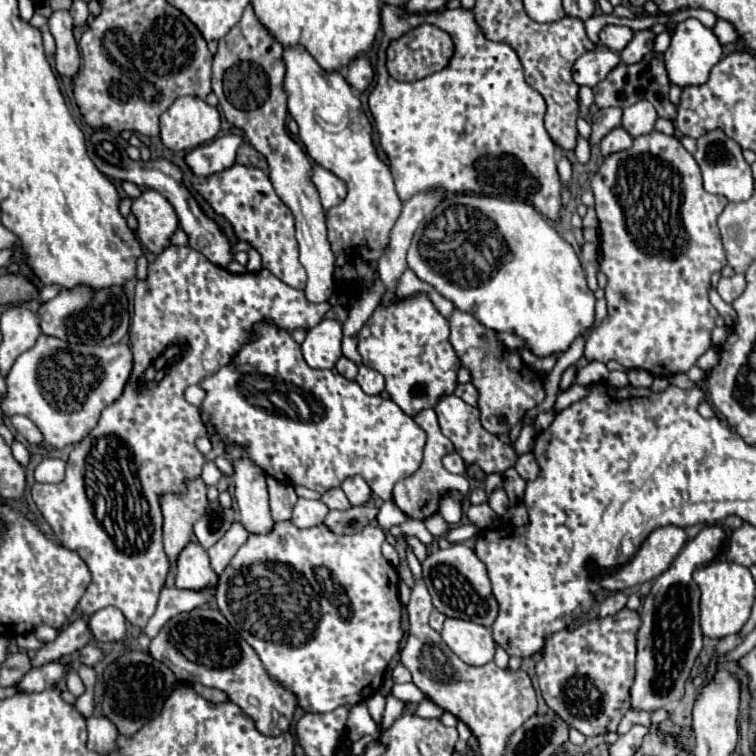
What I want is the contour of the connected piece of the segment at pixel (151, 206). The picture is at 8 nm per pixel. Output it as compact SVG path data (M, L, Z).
M144 190L140 198L132 202L132 214L138 220L136 238L152 254L160 254L168 244L170 236L178 228L178 218L172 204L156 190Z

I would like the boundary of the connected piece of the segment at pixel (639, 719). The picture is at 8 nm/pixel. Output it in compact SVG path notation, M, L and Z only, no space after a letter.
M630 708L622 718L616 732L619 735L626 734L635 725L643 725L649 728L651 726L650 718L650 713Z

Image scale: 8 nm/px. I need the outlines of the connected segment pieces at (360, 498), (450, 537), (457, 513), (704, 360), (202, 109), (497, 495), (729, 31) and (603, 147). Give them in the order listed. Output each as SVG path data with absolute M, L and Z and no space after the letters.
M350 476L342 482L342 490L348 496L348 500L352 502L352 506L362 506L368 504L372 498L372 490L366 484L366 480L362 480L362 476Z
M472 524L462 525L451 530L447 535L447 540L450 543L463 542L468 539L476 538L479 532L479 529Z
M448 494L442 496L440 504L438 504L438 514L446 520L446 524L458 524L462 518L462 508L458 502L454 502Z
M712 346L706 354L702 354L702 356L698 358L696 366L698 366L700 370L708 372L708 370L712 370L712 368L718 364L718 360L720 360L720 352L718 352L718 348L716 348L716 346Z
M184 96L160 116L160 136L170 150L194 150L218 134L220 122L220 112L206 100Z
M496 490L496 492L490 496L490 506L496 510L496 514L498 514L498 516L502 516L502 514L504 514L504 510L510 506L506 492Z
M718 20L718 22L716 22L714 34L716 34L716 38L720 40L720 44L732 44L732 42L738 42L738 40L740 40L738 30L736 30L730 22L726 22L726 20Z
M616 128L608 136L604 136L604 140L600 144L600 152L602 152L602 156L610 156L614 152L622 152L622 150L630 148L630 144L632 144L632 136L624 128Z

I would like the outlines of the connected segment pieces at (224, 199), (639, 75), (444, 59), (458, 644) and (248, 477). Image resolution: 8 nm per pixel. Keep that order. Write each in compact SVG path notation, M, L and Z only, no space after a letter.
M234 164L232 168L212 174L204 184L196 184L196 190L210 202L214 212L226 216L234 226L240 240L250 242L260 254L262 264L282 282L292 288L306 286L306 270L298 262L298 242L294 236L294 216L290 208L276 196L274 186L266 172L254 166Z
M646 56L646 60L640 60L638 64L622 64L620 62L602 82L598 82L594 86L596 106L598 108L610 108L610 106L628 108L630 104L636 104L638 100L650 100L660 118L674 120L676 106L668 98L668 84L670 84L670 80L668 80L666 66L662 64L660 56Z
M422 24L422 26L414 28L412 32L404 34L400 40L394 40L390 44L386 66L388 66L388 72L392 78L410 82L410 80L420 80L434 72L440 72L442 68L446 68L452 54L454 54L454 44L452 44L450 36L446 36L446 32L442 32L440 28L436 28L432 24Z
M446 618L442 640L460 660L470 666L482 666L494 658L496 642L486 626L460 618Z
M228 446L224 456L234 464L234 486L236 486L236 500L240 506L238 522L250 534L266 534L274 526L270 516L268 496L266 496L266 482L264 472L254 466L254 462L242 452L240 446Z

